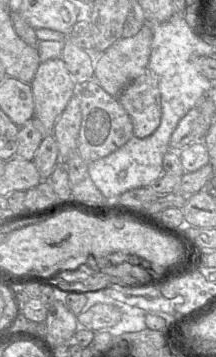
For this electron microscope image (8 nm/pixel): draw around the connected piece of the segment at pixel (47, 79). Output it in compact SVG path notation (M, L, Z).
M62 58L42 62L31 82L34 120L45 133L51 133L58 118L79 88Z

